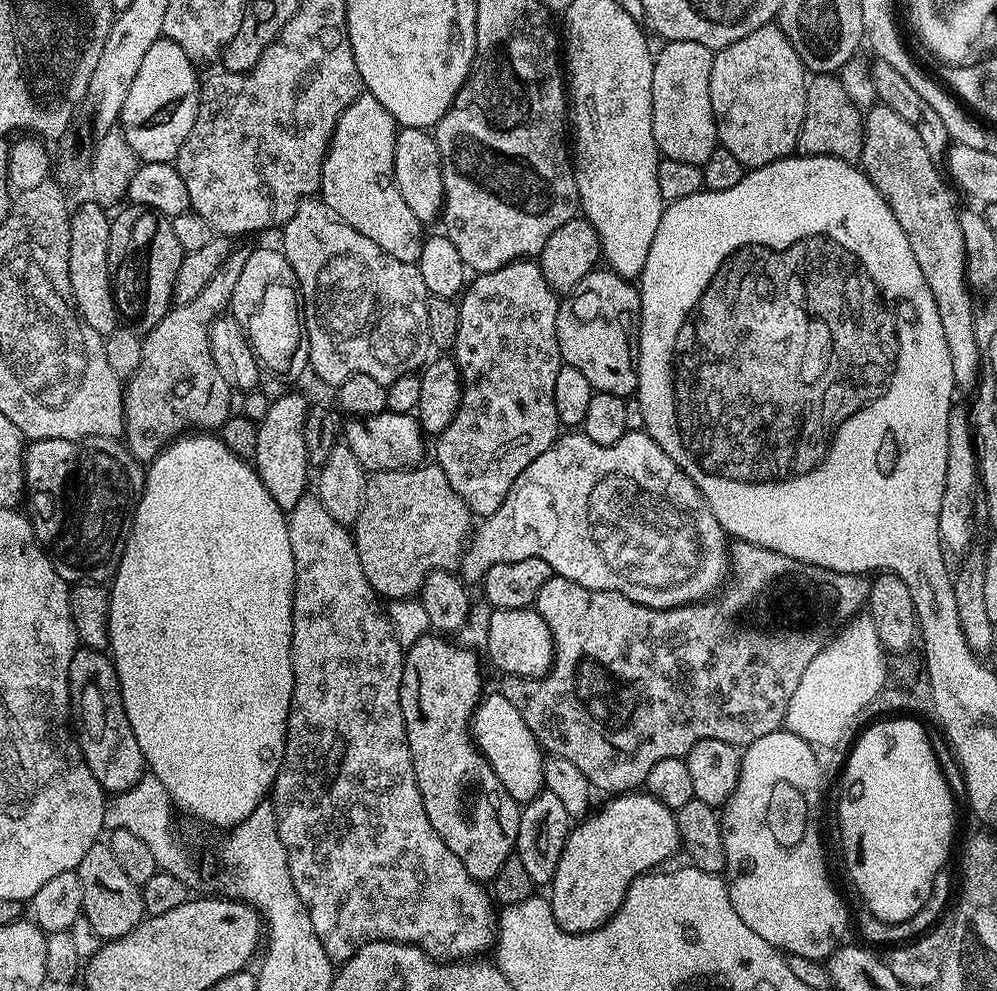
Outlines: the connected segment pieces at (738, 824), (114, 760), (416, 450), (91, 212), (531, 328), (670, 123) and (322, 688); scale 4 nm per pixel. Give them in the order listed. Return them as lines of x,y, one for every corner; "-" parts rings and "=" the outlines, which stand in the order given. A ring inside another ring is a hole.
796,730
771,732
766,738
747,745
740,757
738,782
722,806
720,829
724,831
726,846
724,872
728,897
738,918
742,918
754,934
766,938
770,946
788,956
824,962
845,939
848,908
840,901
828,877
824,848
820,845
820,760
815,751
817,749
=
77,647
70,662
68,685
74,712
78,717
80,749
86,758
86,766
90,766
90,774
98,778
105,793
130,790
146,774
146,765
142,746
138,746
130,718
126,718
122,690
111,655
98,648
=
385,410
373,416
357,416
347,422
349,424
342,428
343,443
354,450
354,458
358,458
365,473
398,472
405,468
415,468
425,459
426,436
415,415
=
85,198
80,205
75,205
70,215
70,286
74,294
76,309
80,317
90,326
90,330
99,332
101,336
109,336
118,327
118,313
116,311
116,298
112,295
112,280
108,269
108,247
110,246
110,226
112,221
105,205
91,198
=
532,258
512,260
506,266
493,272
479,273
475,279
473,284
471,281
465,287
458,300
460,313
458,314
458,334
454,345
454,359
460,371
460,379
464,382
462,402
458,406
458,414
454,414
450,426
446,426
446,430
440,433
435,441
437,444
434,460
446,474
446,479
449,480
454,494
458,494
458,498
462,498
462,502
466,502
468,511
472,513
473,517
487,518
490,514
494,514
494,510
498,510
498,506
502,506
502,502
506,502
506,494
510,494
512,483
518,478
518,474
522,474
522,470
526,470
526,466
530,466
530,462
534,462
534,458
538,458
538,454
545,452
561,435
562,425
558,418
558,410
554,410
554,382
558,378
558,370
562,363
556,333
560,300
557,292
546,282
539,263
=
669,40
663,45
661,52
655,53
652,69
652,133
657,153
663,159
690,162
704,165
710,154
718,146
716,138
716,119
710,106
710,70
712,69
713,49
702,46
698,42
682,42
=
306,494
298,502
298,506
294,506
292,512
287,513
288,529
290,530
290,550
294,550
294,558
296,559
296,585
294,586
294,634
292,635
292,669
294,670
294,694
292,695
292,709
288,715
288,733
284,739
284,757
280,763
280,769
276,775
276,780
272,784
270,793
270,801
276,810
278,838
281,839
282,846
285,847
286,854
289,858
290,875
294,880
294,889
298,892
299,898
305,903
306,910
309,911
310,919
314,924
314,931
318,934
318,938
322,942
322,950
326,950
326,954
334,962
343,962
350,959
359,948
366,946
370,942
378,942
379,940
393,940
399,944
414,944
425,952
427,956
441,962
456,962
461,958
476,958
488,947
493,947
496,940
496,922
498,919
497,909
494,907
493,897
490,895
489,889
485,887
481,881
474,879
470,874
466,874
466,866
462,866
462,862
458,862
458,854
454,854
454,850
450,850
450,846
446,846
446,842
442,842
442,838
438,834
438,830
434,830
434,826
430,826
430,818
426,818
426,806
422,802
422,794
418,790
418,782
414,774
414,762
410,754
410,746
408,745
408,735
406,734
406,726
402,718
402,702
400,701
400,683
402,682
402,674
404,673
404,653
405,645
400,643
395,632
392,631
392,621
388,619
385,609
380,609
381,601
378,599
375,590
370,586
370,582
366,578
366,574
362,570
362,562
356,553
356,541
353,533
349,531
345,525
338,523
334,518
330,518
330,510
326,510
326,506
322,506
322,502
315,495

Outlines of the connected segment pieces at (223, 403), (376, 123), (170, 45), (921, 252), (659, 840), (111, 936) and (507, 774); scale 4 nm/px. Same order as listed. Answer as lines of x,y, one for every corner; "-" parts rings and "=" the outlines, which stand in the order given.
246,246
233,247
232,253
214,270
210,282
200,291
194,302
176,304
168,309
168,313
143,337
142,362
138,362
138,370
134,370
132,376
127,377
124,384
124,431
123,443
129,454
141,465
151,464
153,458
168,447
177,436
181,435
191,424
200,430
216,430
228,419
232,408
233,389
229,388
226,378
218,374
218,366
214,366
214,358
210,354
210,334
208,327
213,320
225,311
227,304
233,303
232,295
234,286
238,286
238,277
242,275
242,269
246,267
246,258
250,258
253,249
=
361,94
336,123
328,153
322,162
319,199
323,200
342,222
354,226
358,234
366,234
374,246
402,262
416,264
422,254
425,237
420,236
422,226
402,202
394,178
394,146
398,125
395,118
378,102
378,98
=
161,38
150,46
150,50
142,58
142,66
138,66
138,74
134,74
134,83
126,93
126,102
122,102
122,114
119,123
126,134
126,142
130,142
130,150
145,164
170,164
182,150
186,138
190,138
190,130
194,130
194,118
198,118
200,109
201,77
196,77
197,65
178,46
178,42
=
879,102
867,109
864,116
864,141
859,163
868,181
879,190
882,198
886,198
894,218
898,218
898,226
906,230
906,238
910,238
910,250
914,250
914,259
918,261
922,275
926,277
926,286
930,286
930,294
934,294
934,306
938,306
942,334
946,334
946,346
950,348
950,366
954,366
954,382
961,393
971,393
980,378
980,355
974,338
972,293
968,291
964,239
960,229
958,207
956,208
955,202
952,201
953,189
946,183
942,172
940,177
940,172
936,169
937,161
926,150
922,138
918,138
918,130
910,126
910,122
902,118
902,114
894,114
890,106
=
647,790
616,794
605,800
608,801
597,812
595,809
583,817
577,823
580,825
569,831
562,858
558,858
558,870
550,885
552,913
558,926
567,932
589,932
602,926
622,906
628,887
636,877
659,869
663,860
670,859
682,848
675,811
658,802
658,798
651,796
=
97,842
86,850
86,858
82,858
80,867
80,881
82,882
82,902
84,903
83,919
101,937
101,941
117,940
130,930
134,930
145,919
144,893
141,885
126,878
126,870
118,866
118,858
109,850
107,843
=
499,690
485,695
476,705
476,713
472,716
472,739
480,753
488,759
488,765
498,774
498,782
506,786
510,798
514,798
517,804
528,804
540,792
545,791
544,786
544,762
545,753
540,743
534,738
530,726
522,722
522,714
506,702
504,695

